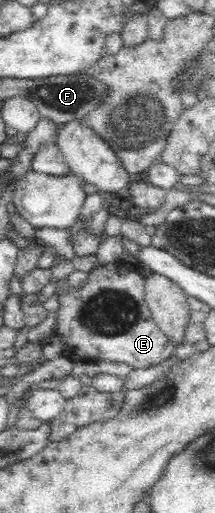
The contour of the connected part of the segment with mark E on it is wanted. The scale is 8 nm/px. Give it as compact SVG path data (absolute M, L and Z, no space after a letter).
M122 260L89 271L85 284L72 291L58 292L59 309L53 334L65 345L65 355L72 361L89 360L128 364L133 369L144 369L158 365L171 357L177 348L166 332L162 332L152 317L150 306L145 300L145 278Z

